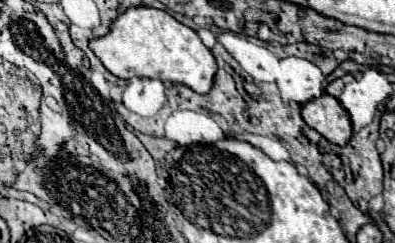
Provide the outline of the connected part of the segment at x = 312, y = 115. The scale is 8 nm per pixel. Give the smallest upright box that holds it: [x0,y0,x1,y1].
[302,93,352,145]

